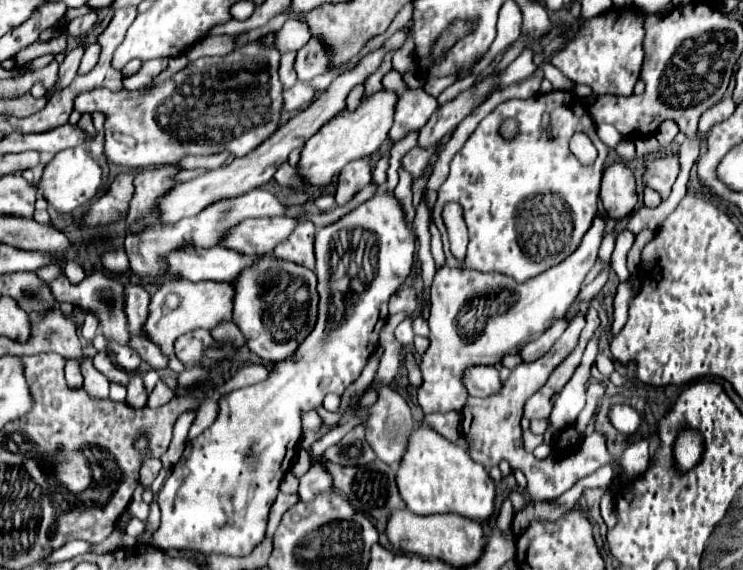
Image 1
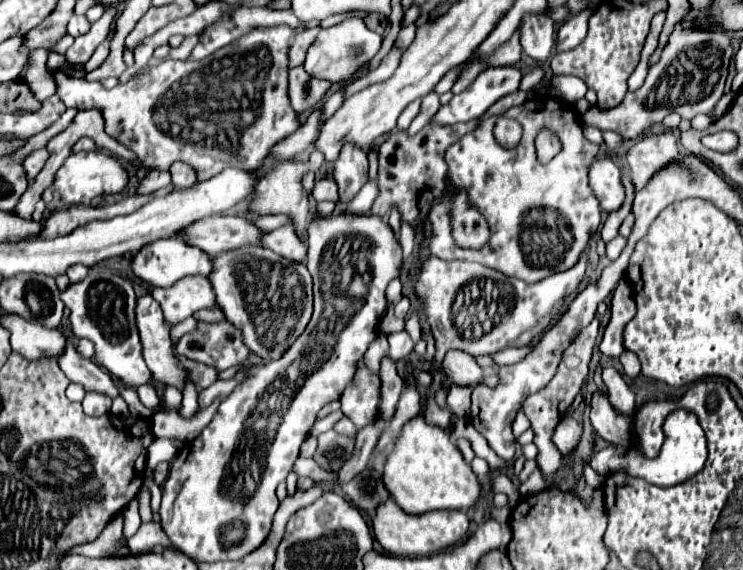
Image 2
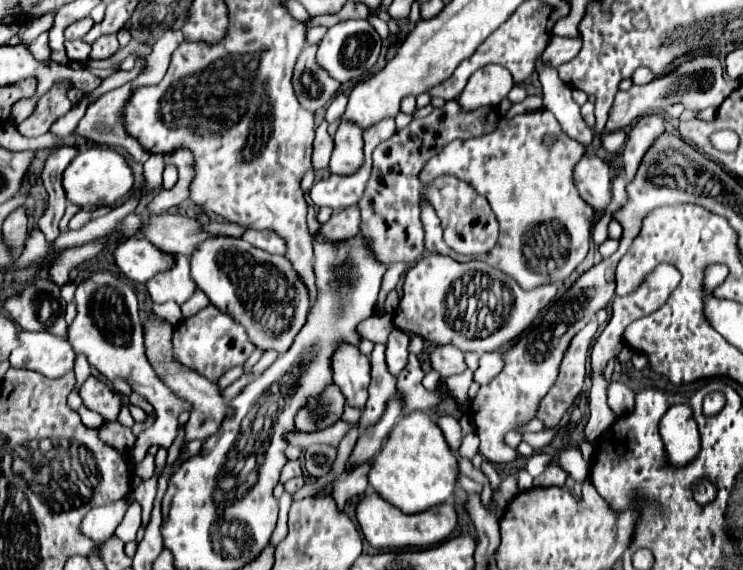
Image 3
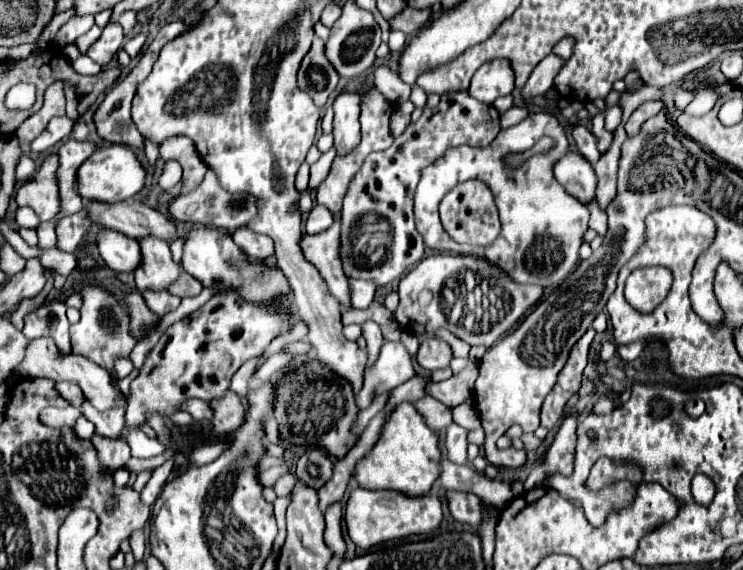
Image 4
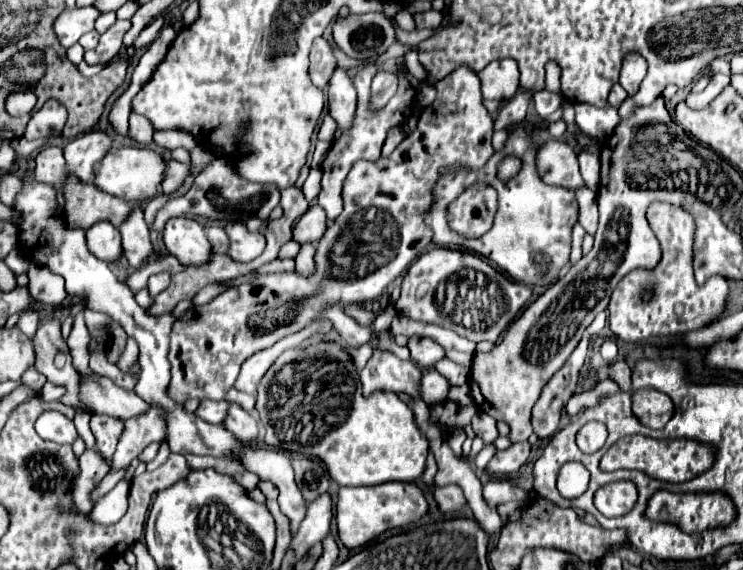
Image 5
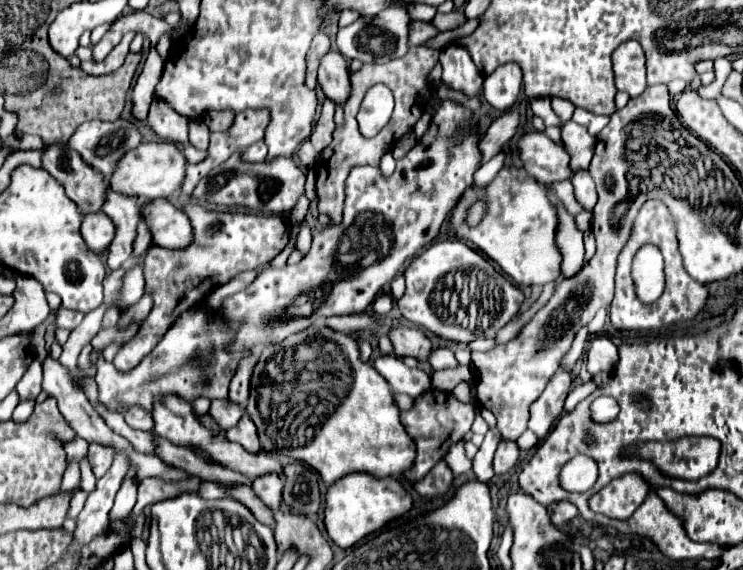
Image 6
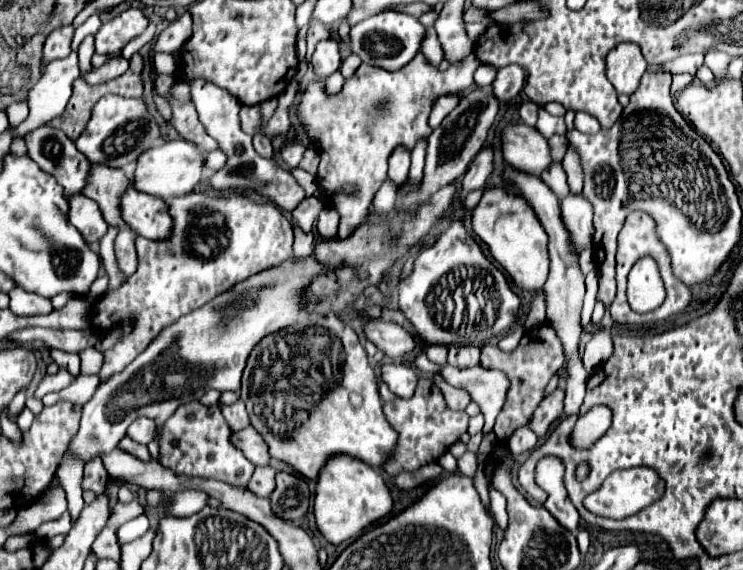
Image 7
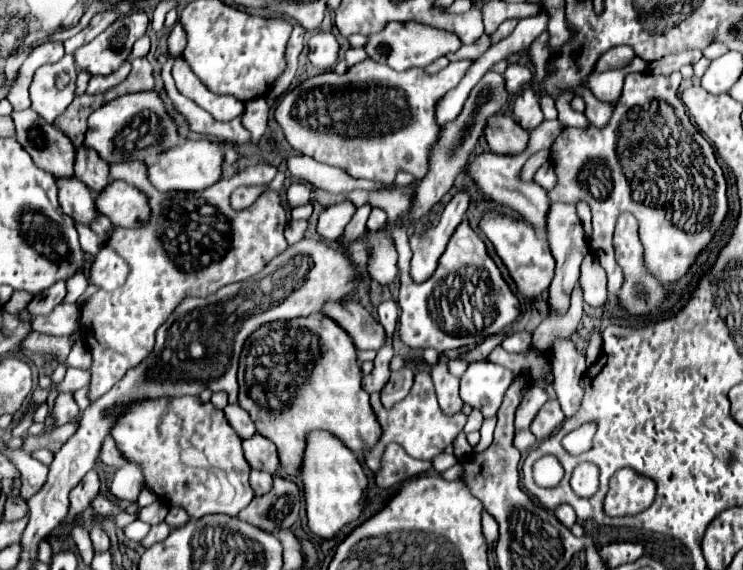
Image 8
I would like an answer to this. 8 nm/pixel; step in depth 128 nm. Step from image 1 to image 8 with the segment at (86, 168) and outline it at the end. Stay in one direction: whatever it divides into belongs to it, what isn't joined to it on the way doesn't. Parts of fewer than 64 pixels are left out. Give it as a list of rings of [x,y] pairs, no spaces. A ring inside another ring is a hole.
[[[186,140],[178,144],[176,148],[162,152],[160,160],[152,166],[148,166],[148,178],[156,188],[162,192],[172,192],[172,190],[184,190],[184,192],[198,192],[214,186],[222,178],[222,168],[224,168],[224,150],[220,142],[212,140]]]

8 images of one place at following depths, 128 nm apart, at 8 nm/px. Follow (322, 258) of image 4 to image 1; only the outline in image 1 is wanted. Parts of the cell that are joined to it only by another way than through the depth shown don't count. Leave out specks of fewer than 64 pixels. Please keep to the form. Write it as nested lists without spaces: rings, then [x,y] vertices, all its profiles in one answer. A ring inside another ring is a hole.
[[[380,158],[372,172],[372,184],[378,186],[378,192],[382,192],[382,186],[386,184],[386,170],[388,170],[388,158]]]

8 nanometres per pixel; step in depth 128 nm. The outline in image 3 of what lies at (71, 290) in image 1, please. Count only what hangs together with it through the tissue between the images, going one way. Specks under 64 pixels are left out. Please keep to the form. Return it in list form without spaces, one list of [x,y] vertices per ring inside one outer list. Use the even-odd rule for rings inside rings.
[[[94,272],[90,278],[82,280],[76,286],[74,300],[78,306],[78,314],[68,330],[68,342],[72,344],[74,352],[84,354],[90,366],[96,368],[108,380],[116,376],[126,378],[132,390],[148,398],[148,402],[158,414],[156,422],[136,438],[130,458],[134,460],[134,464],[140,464],[150,446],[163,446],[168,450],[178,434],[178,414],[192,412],[192,404],[176,396],[166,384],[162,384],[162,380],[152,370],[144,354],[144,328],[138,318],[138,302],[134,290],[126,284],[126,278],[120,274]]]

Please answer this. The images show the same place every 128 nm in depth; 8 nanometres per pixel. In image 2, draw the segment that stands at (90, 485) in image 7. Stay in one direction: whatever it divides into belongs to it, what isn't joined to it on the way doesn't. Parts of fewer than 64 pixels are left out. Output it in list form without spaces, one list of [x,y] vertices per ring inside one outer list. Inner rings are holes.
[[[68,340],[68,352],[64,352],[64,358],[60,358],[60,368],[64,374],[68,374],[72,382],[80,384],[86,392],[104,394],[112,400],[120,396],[112,376],[108,376],[106,370],[94,364],[92,360],[80,358],[80,354],[74,350],[74,344],[70,340]]]

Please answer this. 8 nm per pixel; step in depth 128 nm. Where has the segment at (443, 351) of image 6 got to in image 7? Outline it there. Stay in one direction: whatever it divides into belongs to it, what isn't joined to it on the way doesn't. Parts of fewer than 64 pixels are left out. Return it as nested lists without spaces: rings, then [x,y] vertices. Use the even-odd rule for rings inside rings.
[[[428,346],[426,348],[426,356],[430,362],[436,362],[440,366],[446,364],[446,354],[448,354],[448,348],[446,346]]]

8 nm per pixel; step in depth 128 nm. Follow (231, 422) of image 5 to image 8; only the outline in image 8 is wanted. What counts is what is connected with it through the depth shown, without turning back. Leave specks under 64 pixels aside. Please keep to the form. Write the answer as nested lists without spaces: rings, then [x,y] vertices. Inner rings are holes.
[[[256,434],[248,440],[244,440],[242,448],[244,448],[244,456],[252,470],[262,470],[262,472],[274,474],[280,468],[276,446],[270,440],[266,440],[264,436]]]

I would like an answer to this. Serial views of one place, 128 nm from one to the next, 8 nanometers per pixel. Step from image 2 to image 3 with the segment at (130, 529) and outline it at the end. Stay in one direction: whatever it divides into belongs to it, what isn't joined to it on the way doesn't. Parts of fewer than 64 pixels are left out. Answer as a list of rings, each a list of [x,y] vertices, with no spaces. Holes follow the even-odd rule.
[[[136,500],[129,504],[120,526],[116,528],[116,536],[122,542],[132,542],[136,538],[136,532],[140,528],[140,512],[142,512],[142,508],[140,508],[140,504]]]

